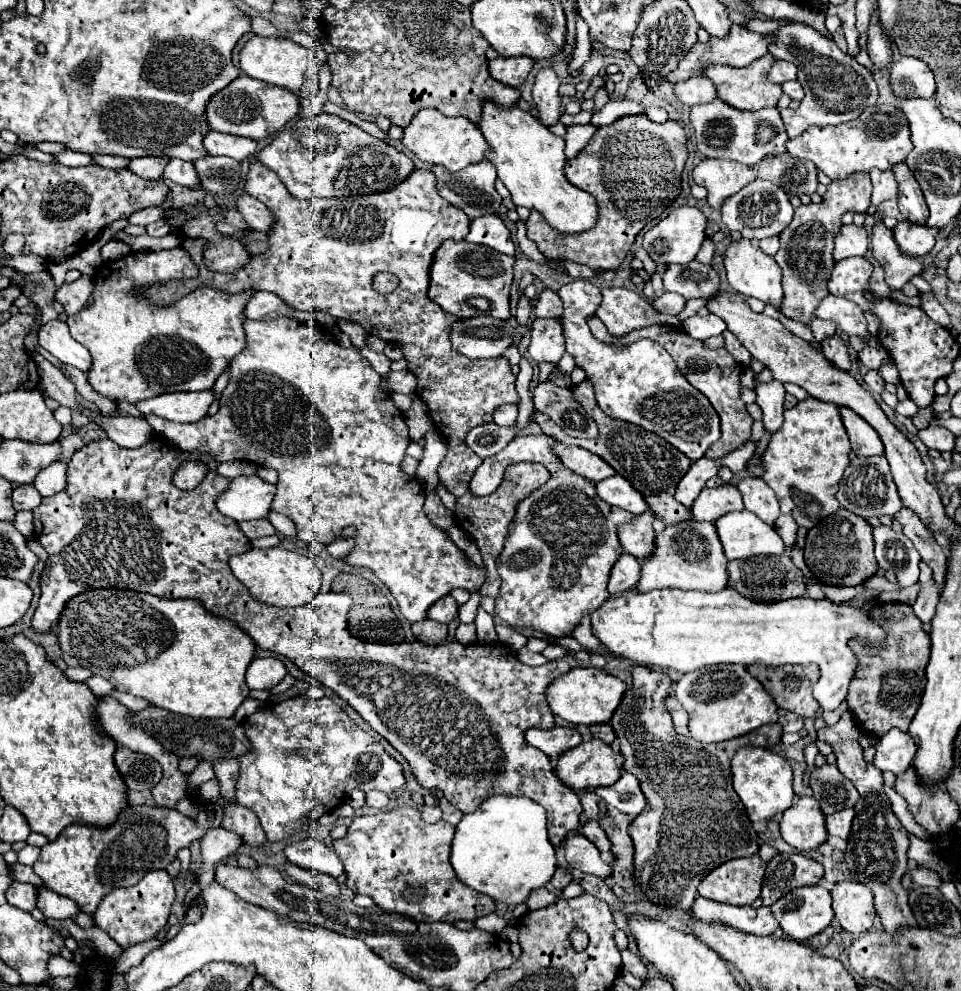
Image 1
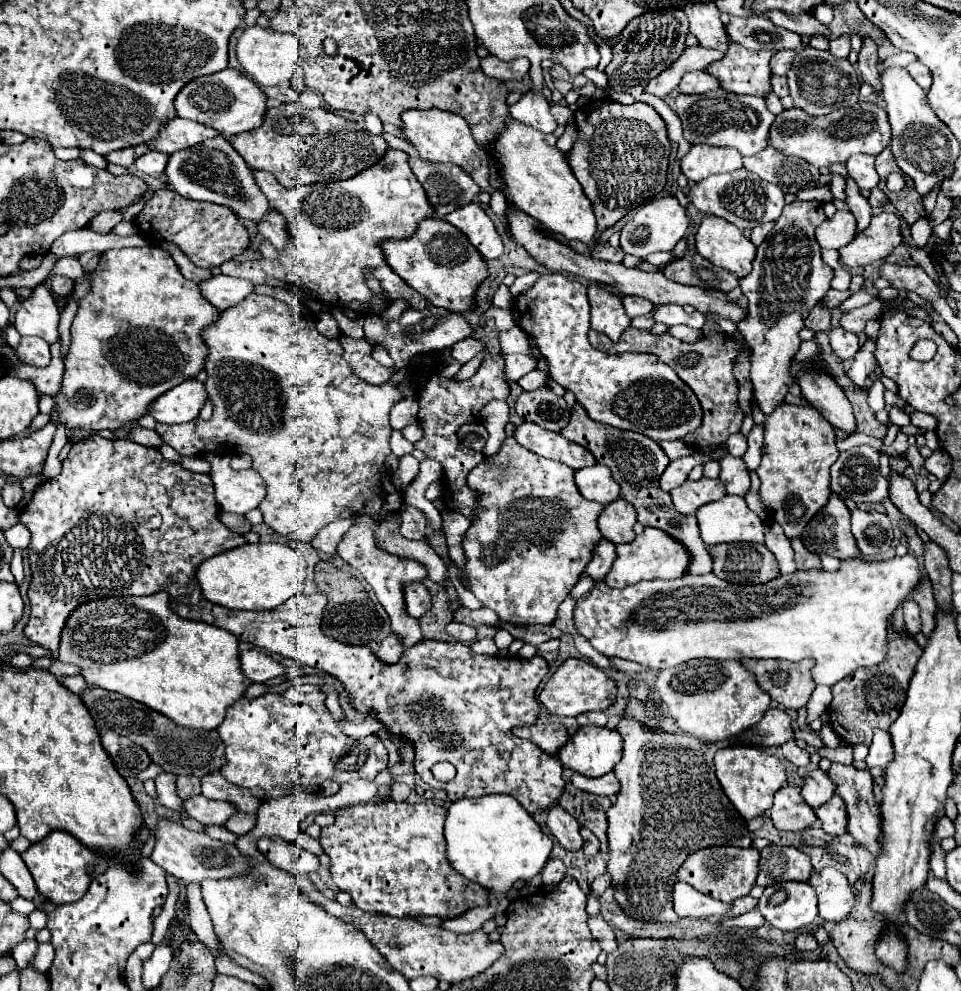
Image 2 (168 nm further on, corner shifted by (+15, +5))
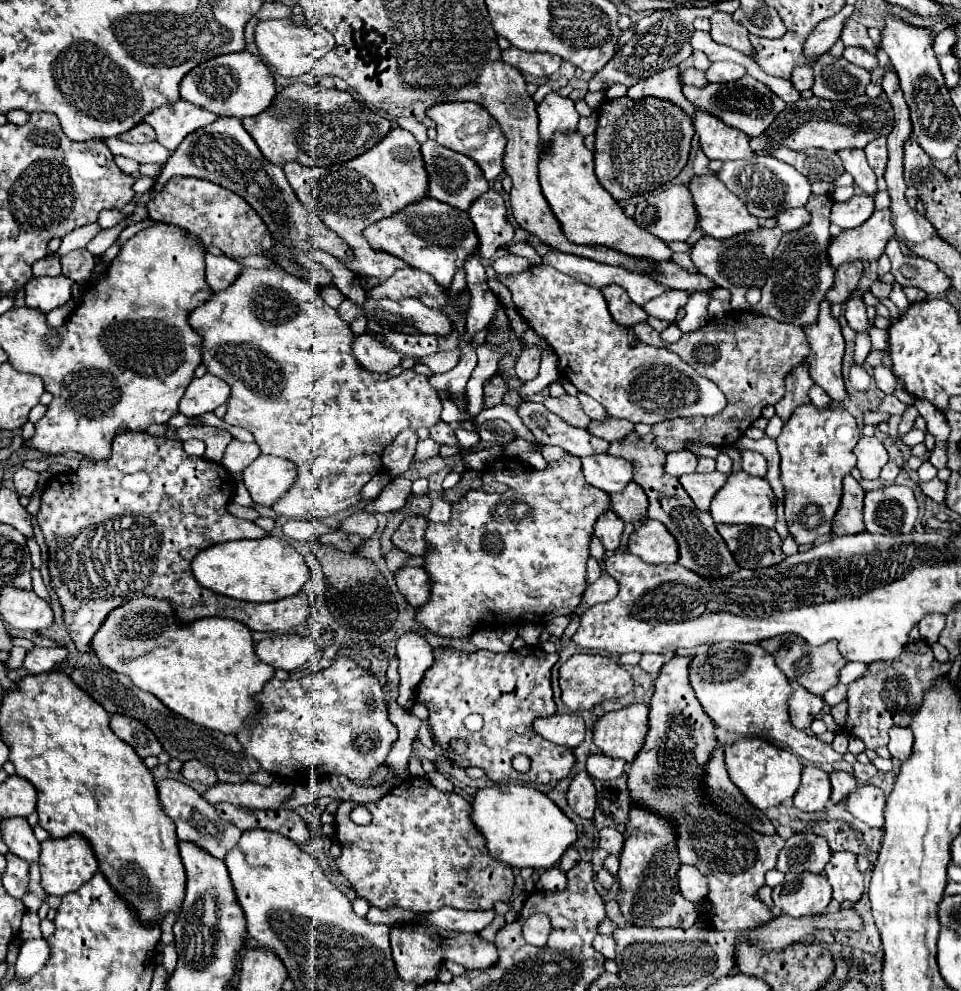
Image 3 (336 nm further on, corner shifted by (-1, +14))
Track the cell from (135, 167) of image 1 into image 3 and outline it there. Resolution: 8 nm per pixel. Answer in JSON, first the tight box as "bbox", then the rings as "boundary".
{"bbox":[118,122,156,144],"boundary":[[[140,122],[140,124],[136,124],[132,130],[120,134],[118,138],[124,140],[124,142],[132,142],[132,144],[136,144],[136,142],[150,142],[150,140],[154,140],[156,136],[154,136],[152,126],[148,126],[146,122]]]}

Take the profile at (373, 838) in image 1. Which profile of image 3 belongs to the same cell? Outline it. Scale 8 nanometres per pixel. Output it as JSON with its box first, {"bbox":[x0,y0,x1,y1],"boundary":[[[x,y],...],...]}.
{"bbox":[336,776,514,914],"boundary":[[[408,776],[408,780],[396,784],[380,800],[364,804],[372,814],[370,824],[358,826],[350,820],[350,812],[356,806],[356,802],[340,802],[336,812],[336,838],[342,846],[336,866],[352,884],[356,896],[364,898],[370,906],[380,910],[398,906],[422,914],[444,906],[458,910],[492,910],[494,902],[498,900],[510,902],[514,888],[512,868],[490,856],[482,832],[470,820],[472,806],[464,796],[456,792],[440,792],[426,778]]]}

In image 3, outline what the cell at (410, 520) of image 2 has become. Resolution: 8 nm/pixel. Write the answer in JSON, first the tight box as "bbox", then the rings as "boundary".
{"bbox":[392,516,428,556],"boundary":[[[424,516],[404,518],[404,522],[398,526],[398,530],[392,536],[394,546],[398,546],[400,550],[406,550],[408,554],[424,556],[426,554],[426,542],[424,542],[426,524],[428,522]]]}

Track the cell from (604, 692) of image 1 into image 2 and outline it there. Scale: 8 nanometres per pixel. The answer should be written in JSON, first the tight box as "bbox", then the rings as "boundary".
{"bbox":[540,659,616,717],"boundary":[[[566,659],[558,671],[548,679],[540,693],[542,705],[560,717],[578,717],[580,713],[588,711],[604,711],[616,699],[616,681],[610,679],[602,669],[594,667],[592,663],[580,659]]]}

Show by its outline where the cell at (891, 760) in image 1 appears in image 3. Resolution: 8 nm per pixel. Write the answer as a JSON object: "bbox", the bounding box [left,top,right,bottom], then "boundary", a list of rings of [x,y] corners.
{"bbox":[888,726,914,762],"boundary":[[[894,726],[890,730],[890,744],[888,750],[892,754],[894,760],[904,762],[910,758],[912,754],[912,744],[914,744],[914,734],[910,728],[902,728],[902,726]]]}

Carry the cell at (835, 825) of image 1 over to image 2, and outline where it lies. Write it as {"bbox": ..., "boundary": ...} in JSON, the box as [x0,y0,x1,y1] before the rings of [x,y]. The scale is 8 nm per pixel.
{"bbox":[814,795,848,835],"boundary":[[[834,795],[822,807],[818,807],[814,813],[820,821],[820,827],[826,833],[830,833],[830,835],[844,835],[846,833],[848,817],[846,817],[846,811],[844,811],[844,801],[838,795]]]}

